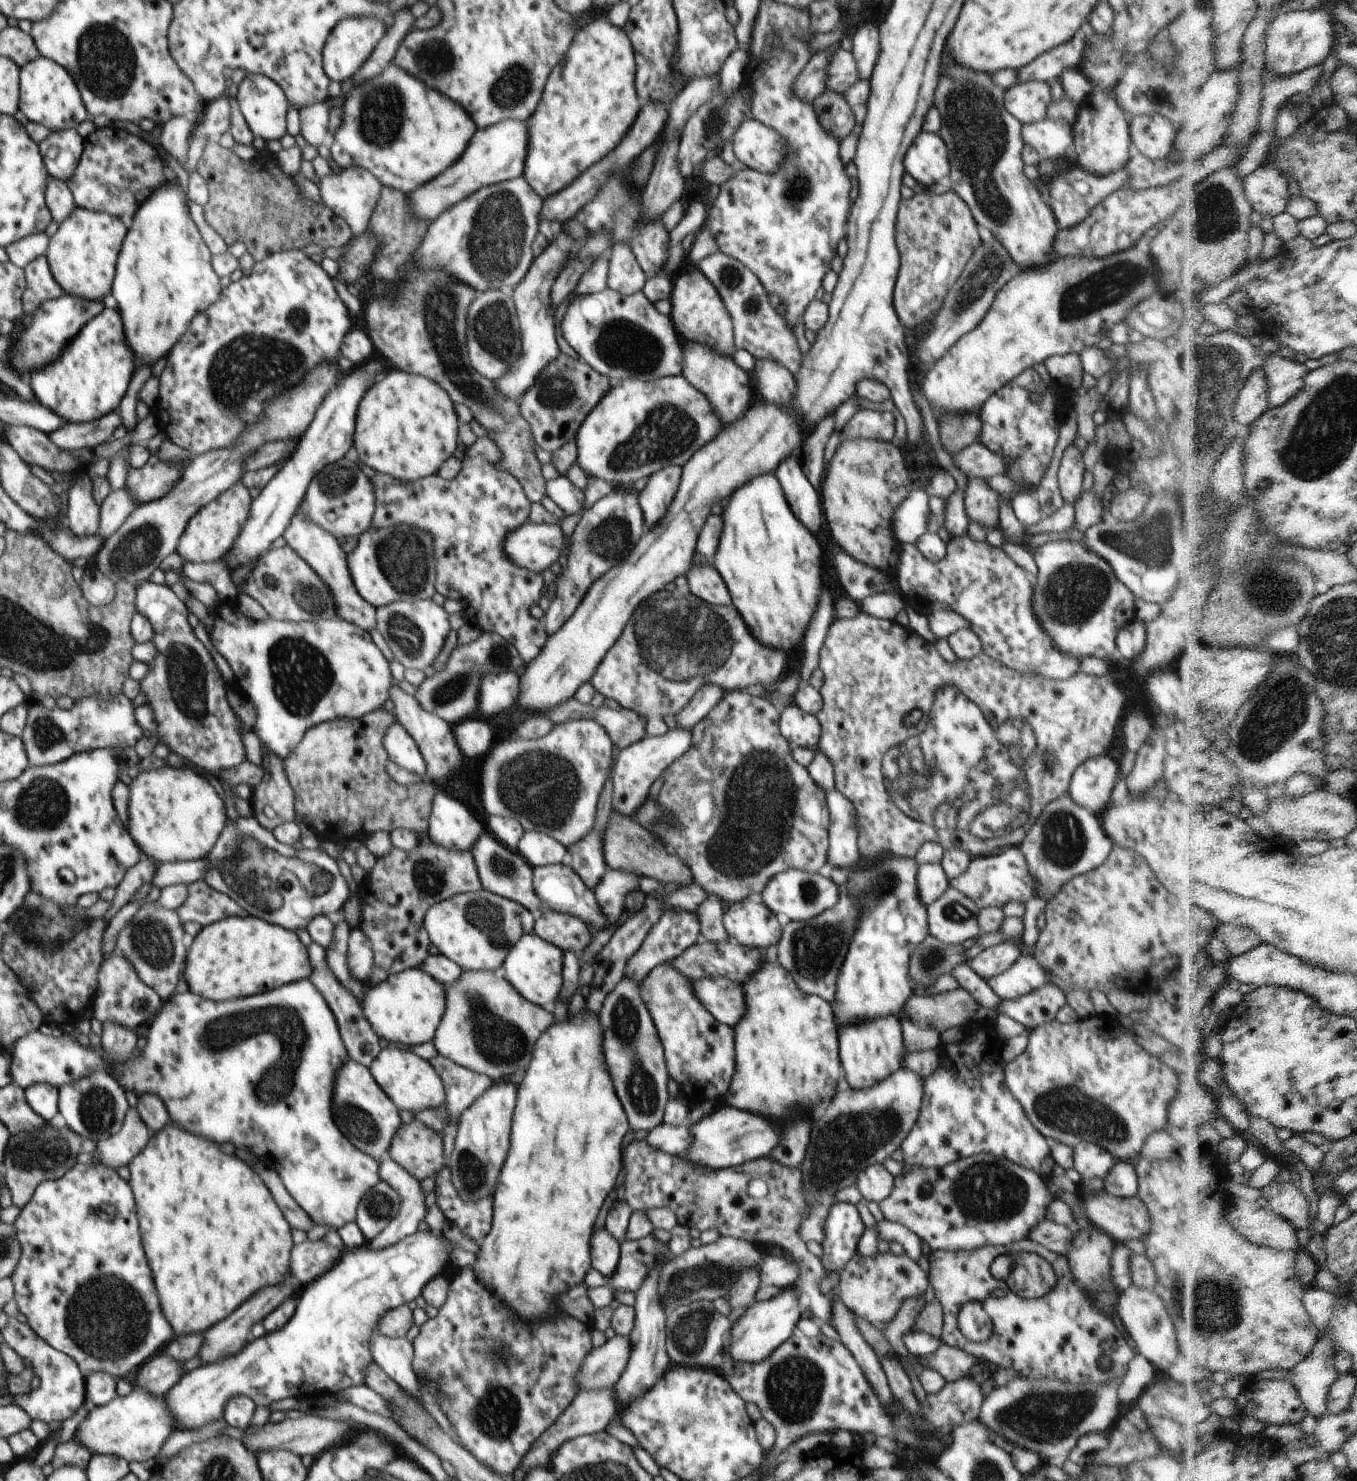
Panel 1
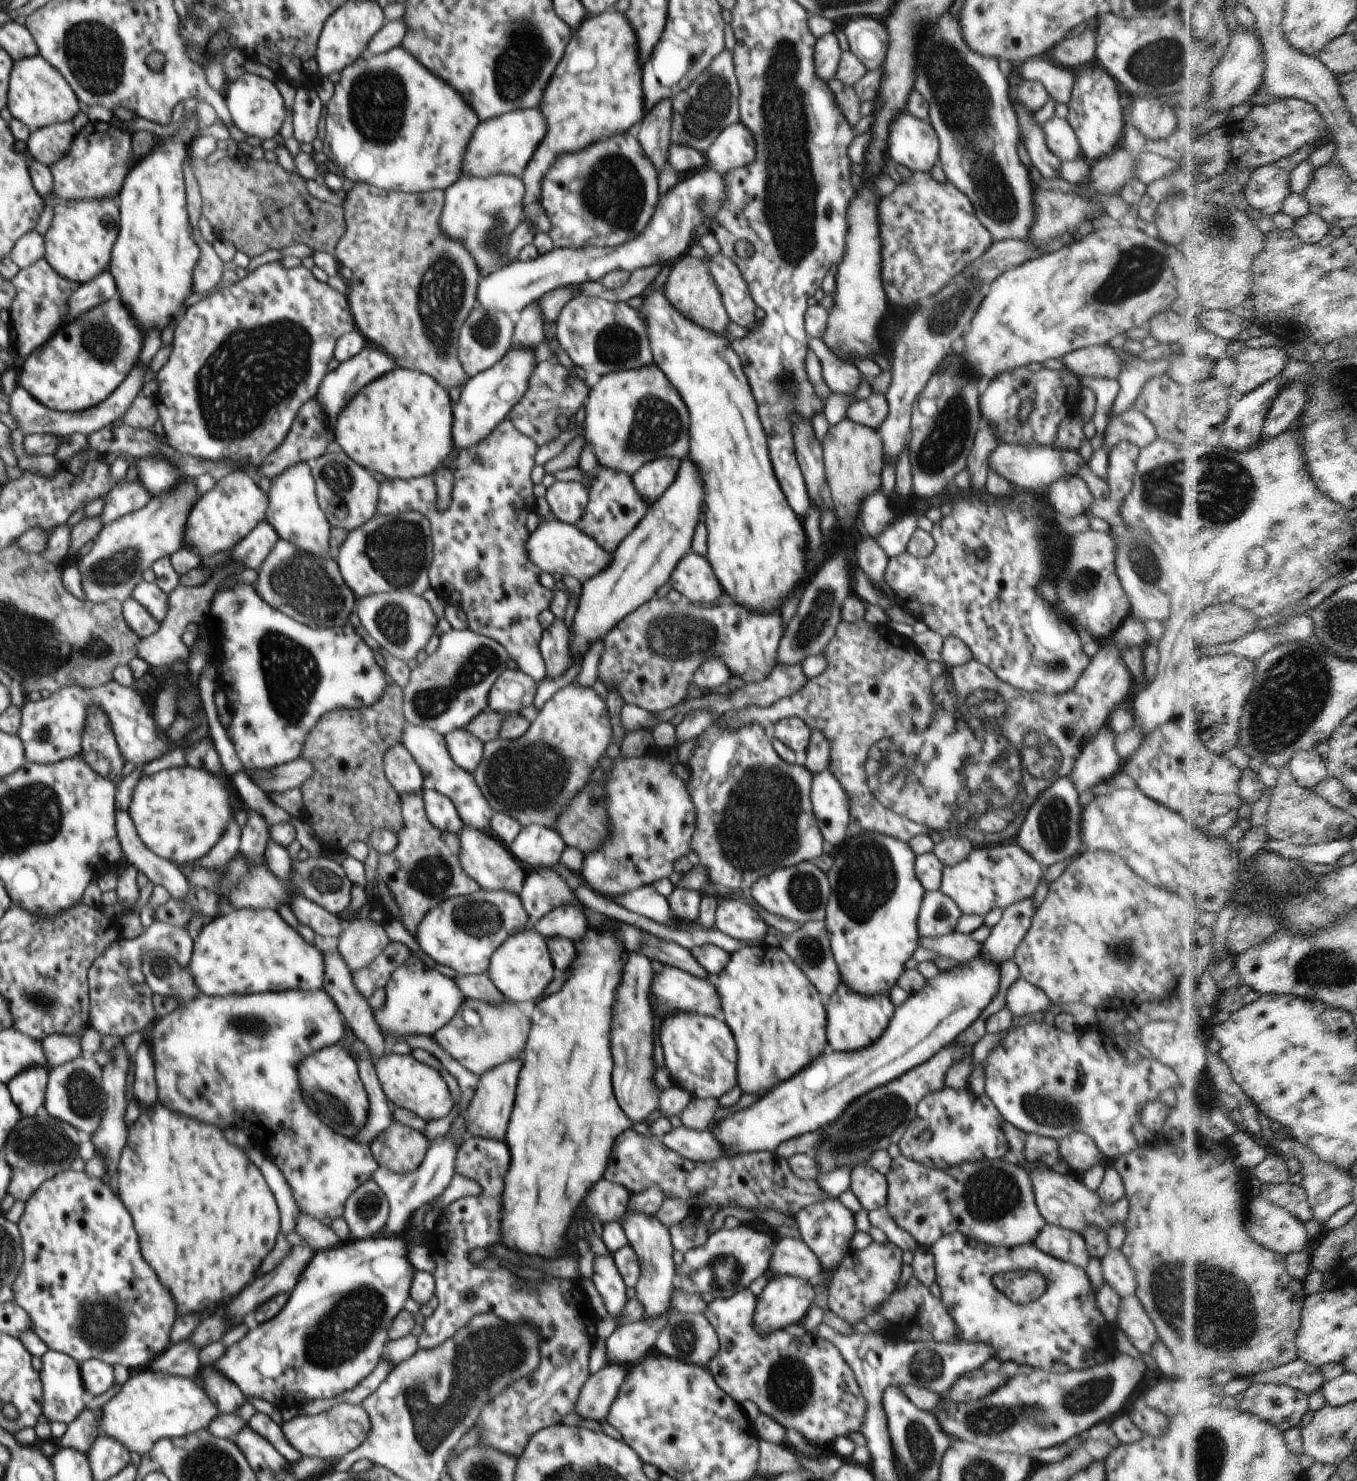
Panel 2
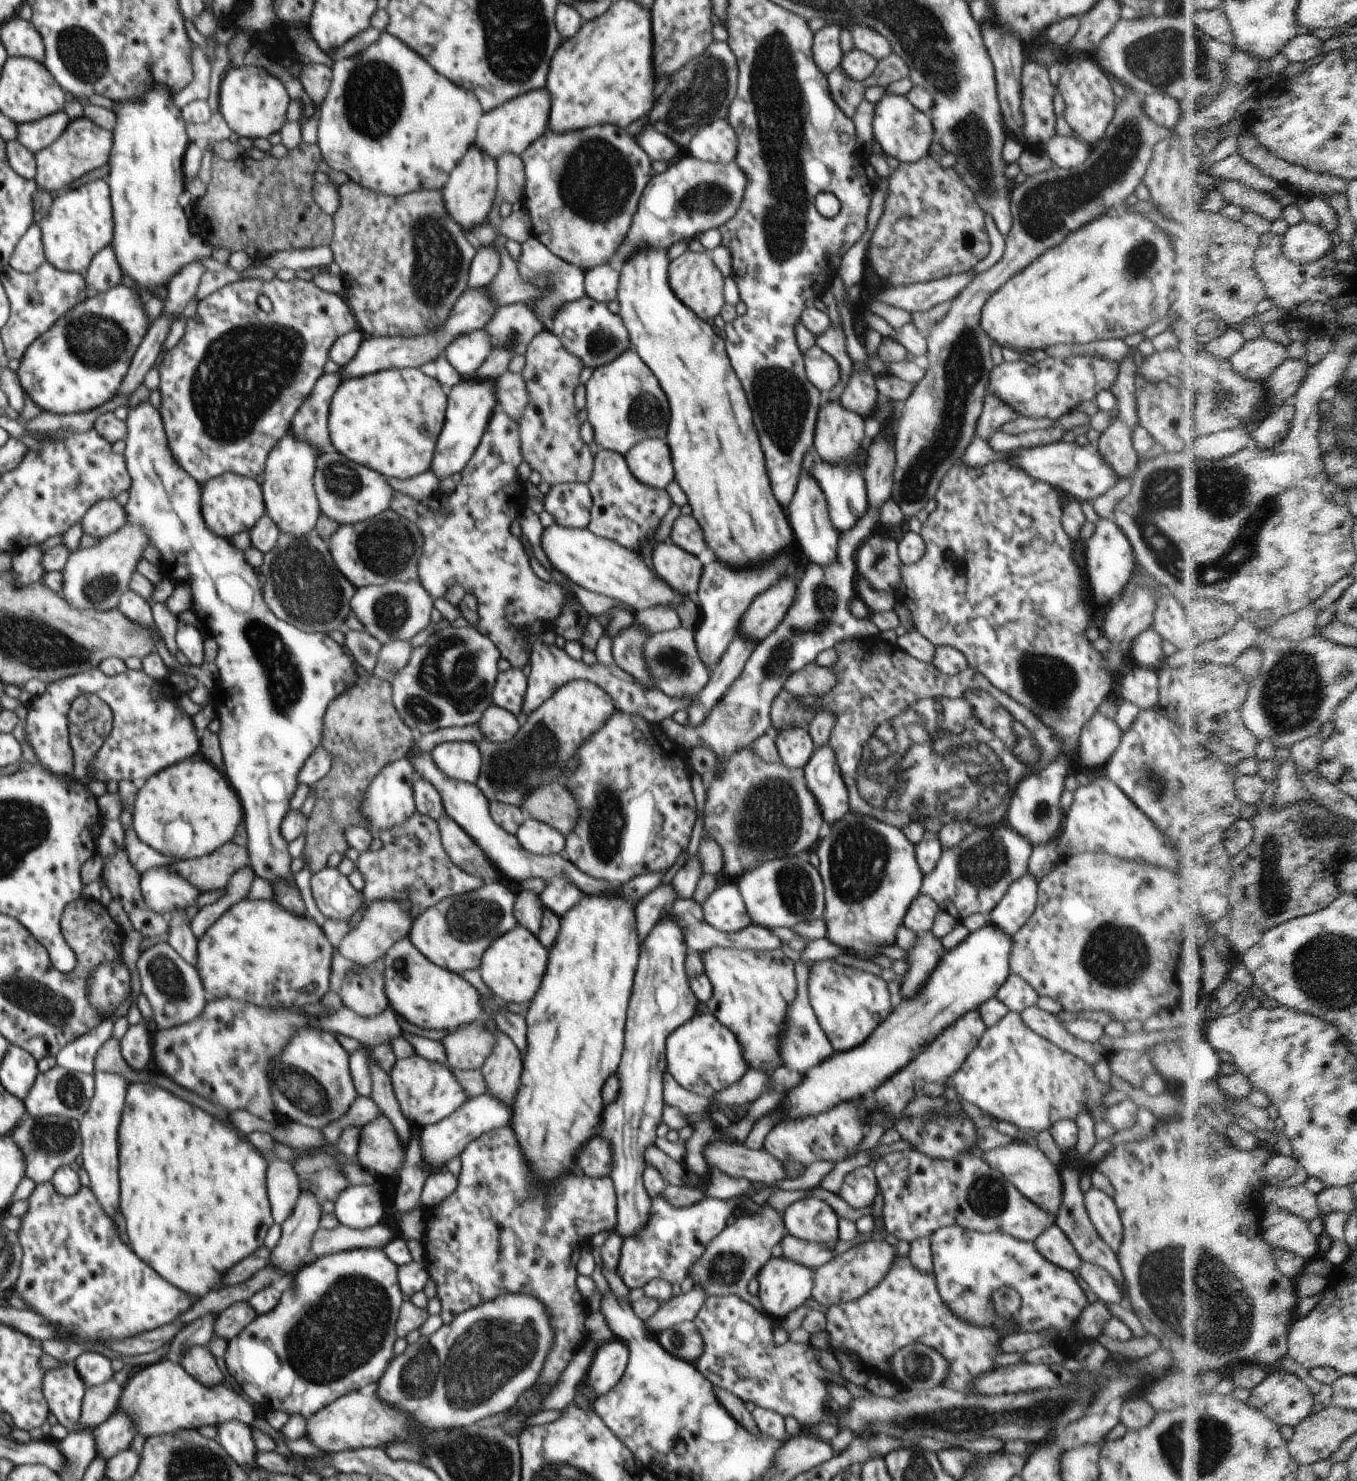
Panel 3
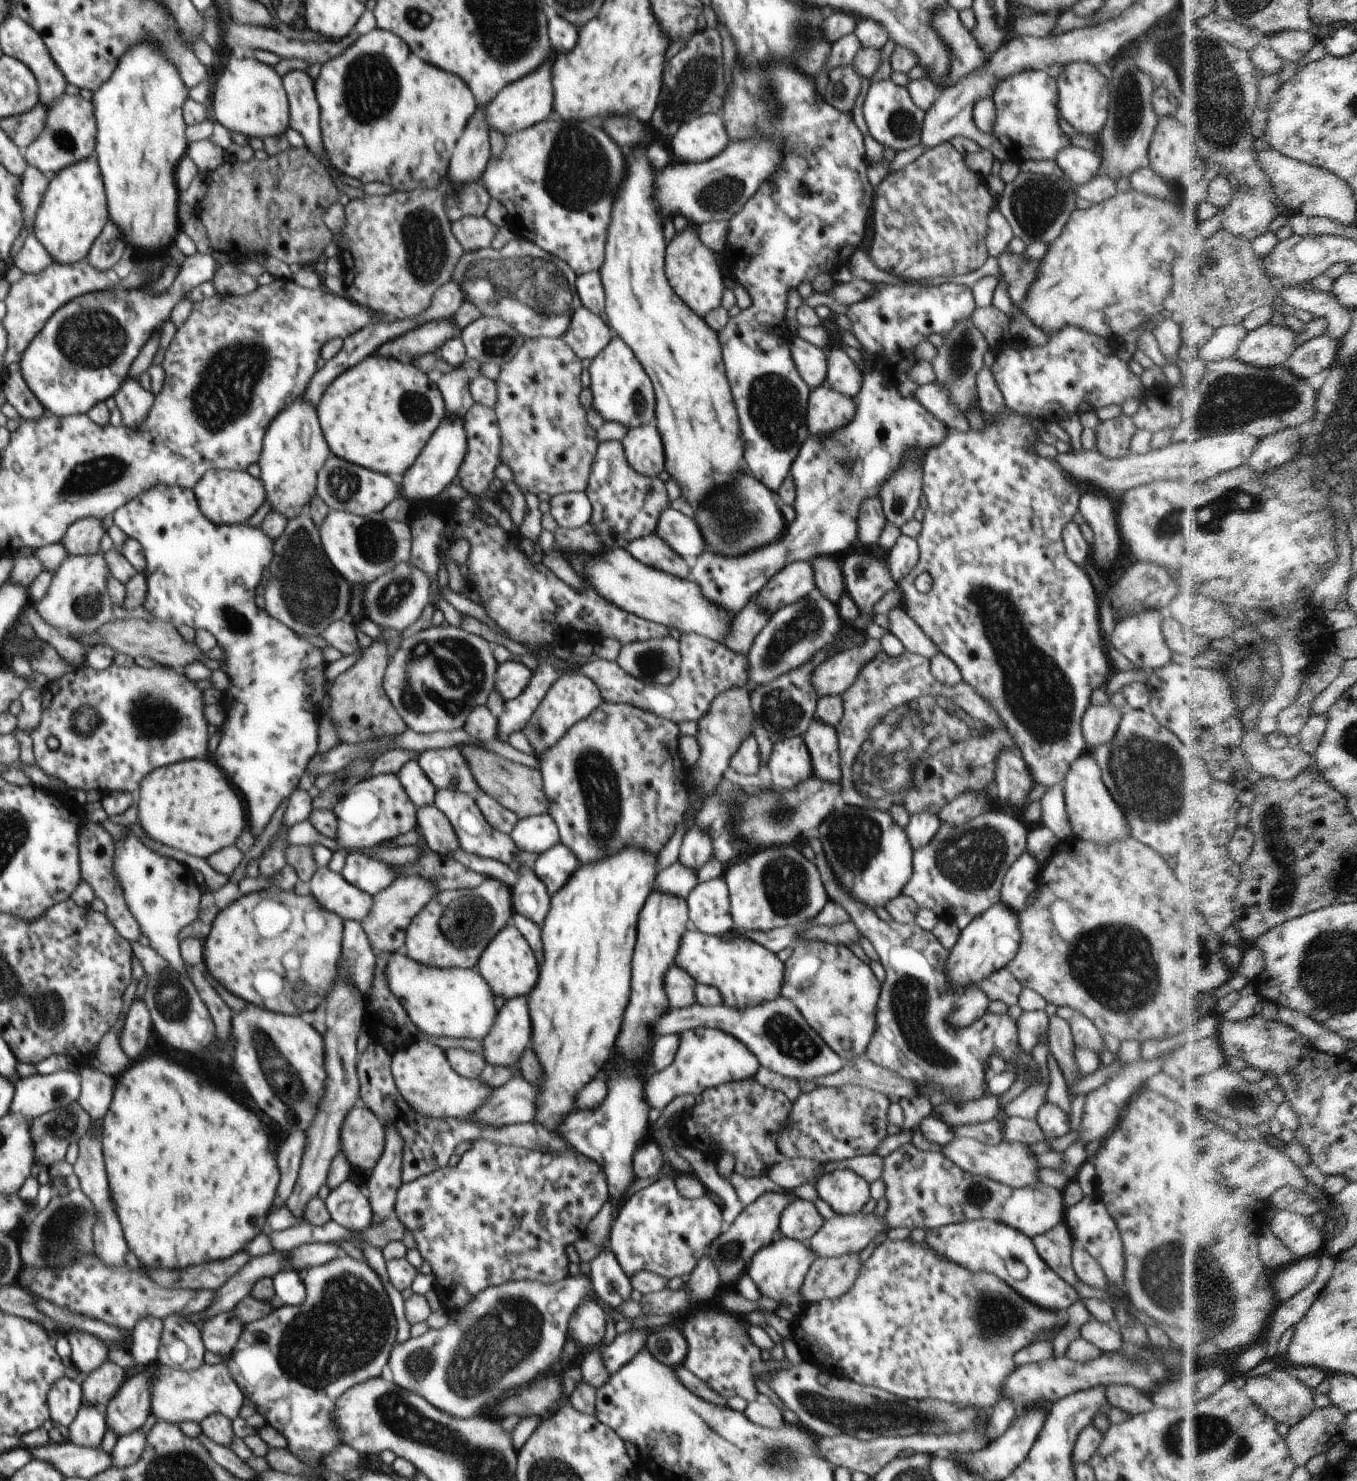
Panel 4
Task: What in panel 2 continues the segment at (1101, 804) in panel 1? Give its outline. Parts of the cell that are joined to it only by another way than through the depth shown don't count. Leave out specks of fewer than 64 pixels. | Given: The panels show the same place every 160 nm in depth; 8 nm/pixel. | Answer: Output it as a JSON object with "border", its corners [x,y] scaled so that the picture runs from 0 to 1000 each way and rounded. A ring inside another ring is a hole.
{"border":[[[814,490],[798,503],[788,524],[794,535],[803,535],[824,523],[826,515],[822,507],[822,495]]]}

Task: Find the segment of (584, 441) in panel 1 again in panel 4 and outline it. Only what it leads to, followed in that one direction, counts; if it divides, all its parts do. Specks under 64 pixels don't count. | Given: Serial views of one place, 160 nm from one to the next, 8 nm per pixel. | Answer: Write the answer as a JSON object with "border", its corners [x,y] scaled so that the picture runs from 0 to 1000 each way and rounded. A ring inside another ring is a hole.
{"border":[[[452,226],[451,230],[436,242],[433,250],[436,254],[434,262],[437,267],[436,275],[445,285],[455,285],[463,290],[483,286],[483,270],[479,255],[467,237],[455,226]]]}

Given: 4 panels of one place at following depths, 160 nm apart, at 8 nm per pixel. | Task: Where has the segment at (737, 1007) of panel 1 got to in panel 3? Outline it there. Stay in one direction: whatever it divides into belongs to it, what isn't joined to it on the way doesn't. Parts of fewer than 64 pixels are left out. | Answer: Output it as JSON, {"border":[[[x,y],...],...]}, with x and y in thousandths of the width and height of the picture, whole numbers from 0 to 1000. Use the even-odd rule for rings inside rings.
{"border":[[[494,617],[486,621],[480,627],[478,635],[472,640],[472,648],[470,655],[467,660],[467,668],[463,679],[463,687],[461,687],[461,706],[458,712],[458,717],[455,721],[455,725],[458,728],[458,736],[455,739],[455,743],[450,747],[447,747],[444,752],[444,768],[450,770],[452,777],[452,789],[451,789],[451,798],[455,805],[455,827],[454,832],[460,837],[469,835],[478,824],[480,820],[480,808],[474,799],[475,791],[475,777],[478,773],[483,770],[483,762],[488,758],[490,743],[489,741],[489,727],[492,723],[491,703],[496,695],[503,693],[506,689],[514,685],[514,681],[517,677],[508,665],[508,661],[505,656],[505,644],[506,637],[501,626],[497,623]]]}

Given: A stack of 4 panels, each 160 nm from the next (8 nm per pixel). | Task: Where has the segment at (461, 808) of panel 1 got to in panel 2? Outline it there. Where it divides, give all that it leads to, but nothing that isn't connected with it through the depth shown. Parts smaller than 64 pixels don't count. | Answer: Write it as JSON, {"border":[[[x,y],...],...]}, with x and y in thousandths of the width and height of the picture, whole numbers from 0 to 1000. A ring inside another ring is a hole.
{"border":[[[311,533],[311,540],[314,551],[318,558],[335,564],[338,564],[342,559],[342,555],[339,554],[336,544],[332,542],[332,539],[321,533]]]}

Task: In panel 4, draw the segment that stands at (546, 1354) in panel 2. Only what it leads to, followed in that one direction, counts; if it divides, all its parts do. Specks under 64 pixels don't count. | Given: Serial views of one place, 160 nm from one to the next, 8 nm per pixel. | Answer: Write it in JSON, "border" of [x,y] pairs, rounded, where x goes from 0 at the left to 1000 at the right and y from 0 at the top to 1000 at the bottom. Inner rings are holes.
{"border":[[[351,769],[347,771],[347,775],[340,779],[339,784],[334,789],[329,787],[306,797],[297,799],[293,803],[290,819],[304,833],[307,843],[310,846],[312,851],[317,853],[321,865],[321,871],[326,882],[330,886],[335,887],[343,883],[349,874],[364,868],[367,868],[374,865],[388,864],[395,864],[402,868],[406,868],[420,862],[419,859],[420,851],[418,847],[418,841],[422,841],[427,836],[432,835],[434,825],[443,818],[443,816],[448,810],[450,809],[445,791],[439,785],[436,785],[435,782],[432,782],[432,781],[429,781],[426,778],[424,779],[423,778],[417,778],[417,779],[399,778],[398,779],[398,777],[394,778],[394,777],[388,776],[388,774],[371,773],[366,770]]]}

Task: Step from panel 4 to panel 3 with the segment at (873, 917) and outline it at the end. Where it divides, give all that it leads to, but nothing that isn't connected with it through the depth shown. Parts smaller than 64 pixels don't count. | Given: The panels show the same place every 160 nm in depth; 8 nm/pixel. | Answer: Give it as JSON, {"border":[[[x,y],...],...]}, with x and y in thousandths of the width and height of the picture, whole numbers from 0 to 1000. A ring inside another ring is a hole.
{"border":[[[687,629],[676,631],[675,639],[670,641],[671,655],[663,664],[664,673],[671,673],[677,670],[684,658],[689,654],[690,650],[696,646],[696,640]]]}

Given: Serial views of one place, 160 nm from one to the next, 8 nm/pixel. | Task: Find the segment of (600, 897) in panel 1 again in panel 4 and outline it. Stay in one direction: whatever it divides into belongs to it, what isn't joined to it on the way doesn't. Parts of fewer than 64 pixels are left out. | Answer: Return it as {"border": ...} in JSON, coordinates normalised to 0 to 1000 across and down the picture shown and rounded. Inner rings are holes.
{"border":[[[444,473],[433,485],[425,488],[408,504],[396,510],[404,550],[410,556],[413,569],[424,577],[427,584],[447,580],[461,571],[483,578],[491,571],[508,546],[508,520],[503,517],[500,508],[501,496],[500,490],[492,485],[461,475]]]}

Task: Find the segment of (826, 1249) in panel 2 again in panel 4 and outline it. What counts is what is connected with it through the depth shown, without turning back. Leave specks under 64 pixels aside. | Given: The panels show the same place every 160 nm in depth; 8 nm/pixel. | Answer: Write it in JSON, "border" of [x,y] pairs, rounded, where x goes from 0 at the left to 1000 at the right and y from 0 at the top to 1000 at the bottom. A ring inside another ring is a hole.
{"border":[[[585,810],[576,818],[574,831],[578,835],[594,839],[606,828],[607,824],[598,811]]]}

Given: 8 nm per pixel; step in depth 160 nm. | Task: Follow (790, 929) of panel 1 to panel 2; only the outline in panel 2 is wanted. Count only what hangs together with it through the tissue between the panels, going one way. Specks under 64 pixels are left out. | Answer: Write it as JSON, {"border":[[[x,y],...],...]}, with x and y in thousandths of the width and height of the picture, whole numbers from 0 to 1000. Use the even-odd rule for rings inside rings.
{"border":[[[607,621],[590,625],[590,627],[588,627],[587,629],[578,632],[575,639],[579,644],[582,644],[584,648],[591,654],[591,656],[594,658],[597,664],[603,668],[605,677],[609,679],[610,674],[618,668],[620,658],[618,658],[618,652],[615,648],[613,640],[612,640],[612,633],[610,633]]]}

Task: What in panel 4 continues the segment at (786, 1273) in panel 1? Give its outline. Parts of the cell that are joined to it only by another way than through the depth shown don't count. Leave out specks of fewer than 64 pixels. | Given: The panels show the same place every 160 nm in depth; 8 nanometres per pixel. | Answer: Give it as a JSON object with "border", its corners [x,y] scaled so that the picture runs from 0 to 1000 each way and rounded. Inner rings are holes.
{"border":[[[634,818],[630,820],[618,820],[611,824],[608,824],[606,828],[598,836],[594,838],[598,845],[601,849],[618,849],[628,846],[633,846],[637,844],[646,833],[654,831],[651,822],[647,822],[644,819],[637,820]]]}

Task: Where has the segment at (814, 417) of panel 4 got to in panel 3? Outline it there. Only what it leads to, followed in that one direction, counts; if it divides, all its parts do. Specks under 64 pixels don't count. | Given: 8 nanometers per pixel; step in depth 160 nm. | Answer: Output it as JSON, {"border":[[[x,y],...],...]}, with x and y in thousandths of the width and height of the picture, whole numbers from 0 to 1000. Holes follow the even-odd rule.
{"border":[[[607,269],[602,281],[599,298],[603,308],[607,312],[626,313],[633,307],[635,301],[639,302],[637,283],[636,281],[623,277],[618,271]]]}

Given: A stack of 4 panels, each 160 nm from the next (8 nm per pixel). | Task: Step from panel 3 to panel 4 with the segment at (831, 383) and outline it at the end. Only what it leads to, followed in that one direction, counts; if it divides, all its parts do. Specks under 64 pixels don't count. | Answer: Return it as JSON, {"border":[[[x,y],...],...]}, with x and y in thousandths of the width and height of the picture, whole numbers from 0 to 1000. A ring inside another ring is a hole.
{"border":[[[584,226],[582,232],[582,236],[591,257],[598,263],[609,260],[609,240],[608,238],[586,226]]]}

